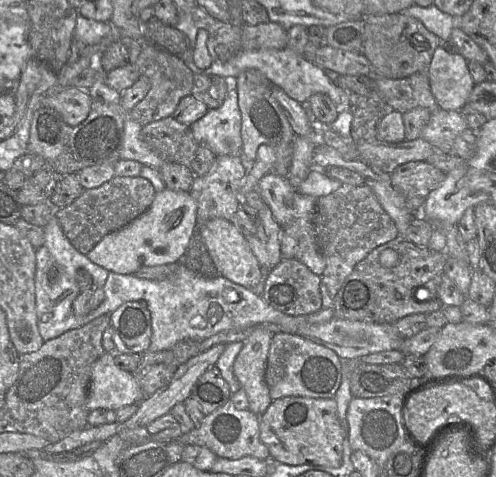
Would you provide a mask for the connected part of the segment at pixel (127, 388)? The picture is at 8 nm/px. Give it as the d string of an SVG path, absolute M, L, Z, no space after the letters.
M105 352L93 365L86 408L89 412L103 408L118 410L139 404L144 398L133 373L116 366L114 354Z

